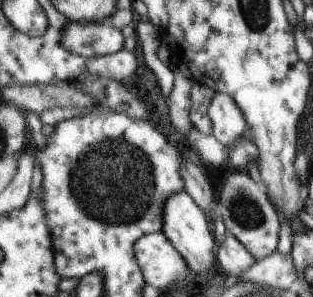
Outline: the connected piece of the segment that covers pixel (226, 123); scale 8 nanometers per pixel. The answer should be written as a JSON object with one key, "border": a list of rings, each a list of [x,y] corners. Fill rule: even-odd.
{"border":[[[216,92],[209,106],[209,118],[213,126],[211,135],[230,149],[234,148],[237,142],[243,141],[243,132],[250,129],[243,110],[227,92]]]}

